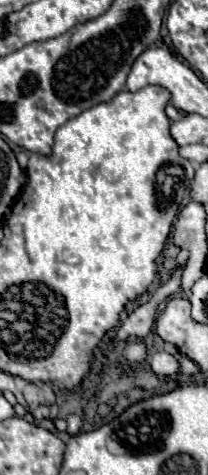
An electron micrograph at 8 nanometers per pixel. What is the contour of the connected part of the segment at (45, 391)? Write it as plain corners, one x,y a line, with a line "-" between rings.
30,383
30,385
24,387
22,393
24,393
24,399
28,401
30,409
34,409
40,403
52,405
56,401
54,395
52,395
52,387
48,383

